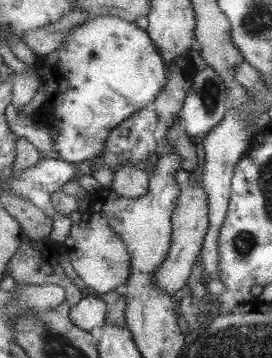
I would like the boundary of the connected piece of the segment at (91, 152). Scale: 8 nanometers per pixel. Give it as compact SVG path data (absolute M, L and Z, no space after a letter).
M98 16L84 24L71 27L65 43L56 51L36 56L36 73L46 91L42 106L32 115L39 125L46 126L54 149L61 155L60 161L72 163L94 160L101 153L107 133L126 119L132 112L147 108L167 80L164 62L145 31L135 23L114 16Z

